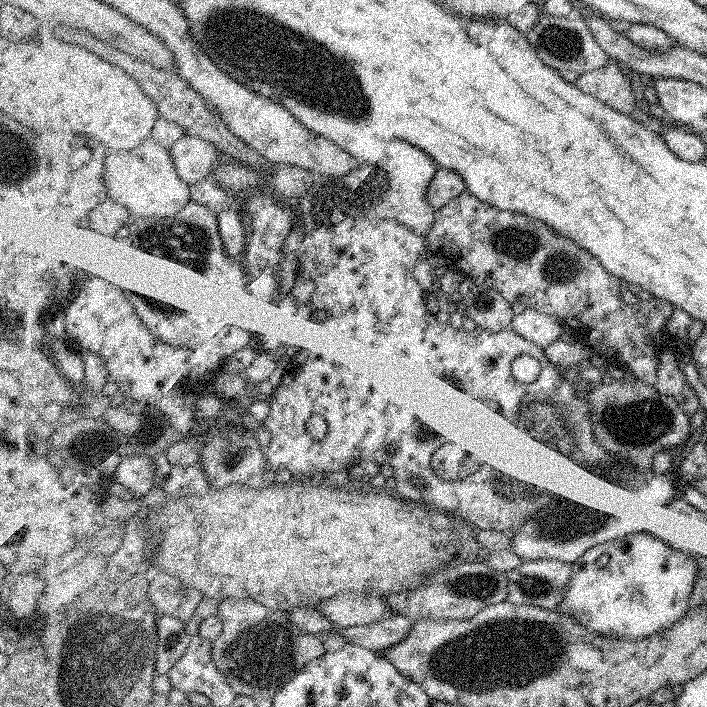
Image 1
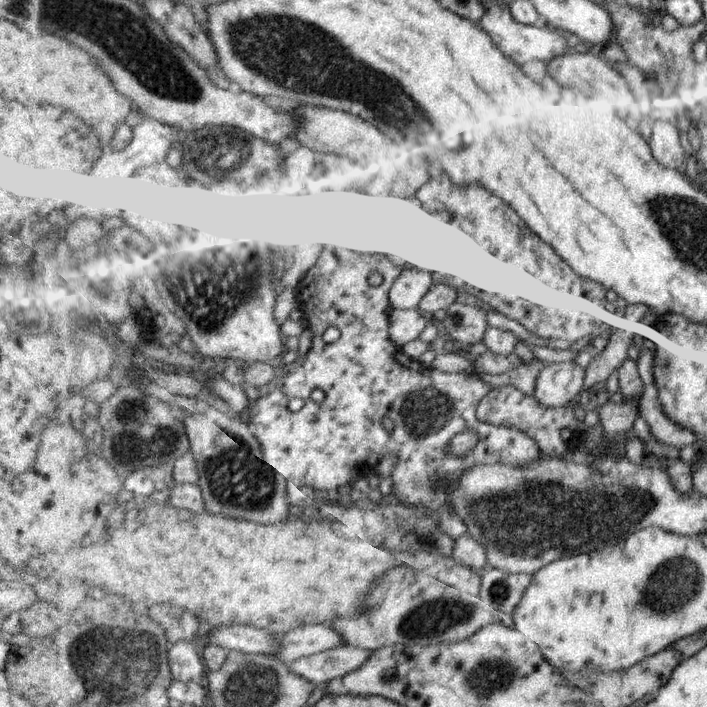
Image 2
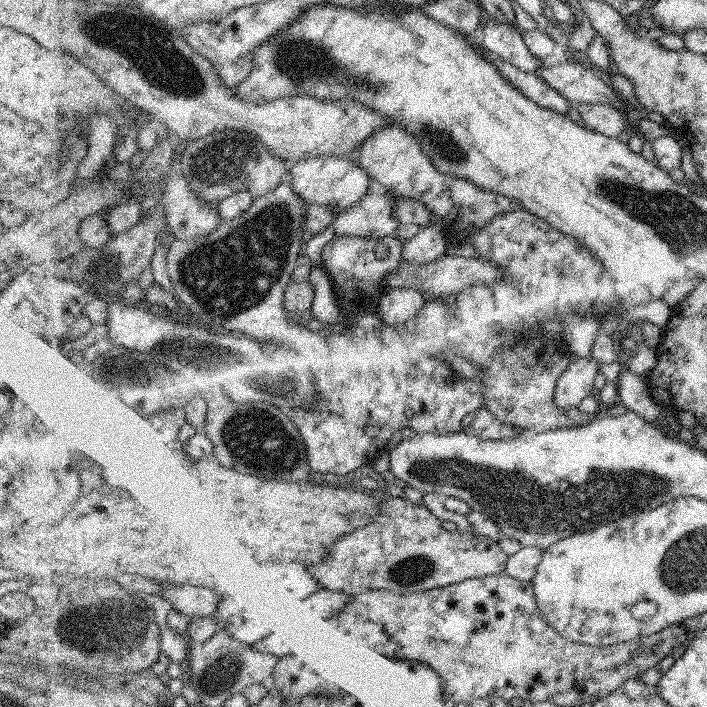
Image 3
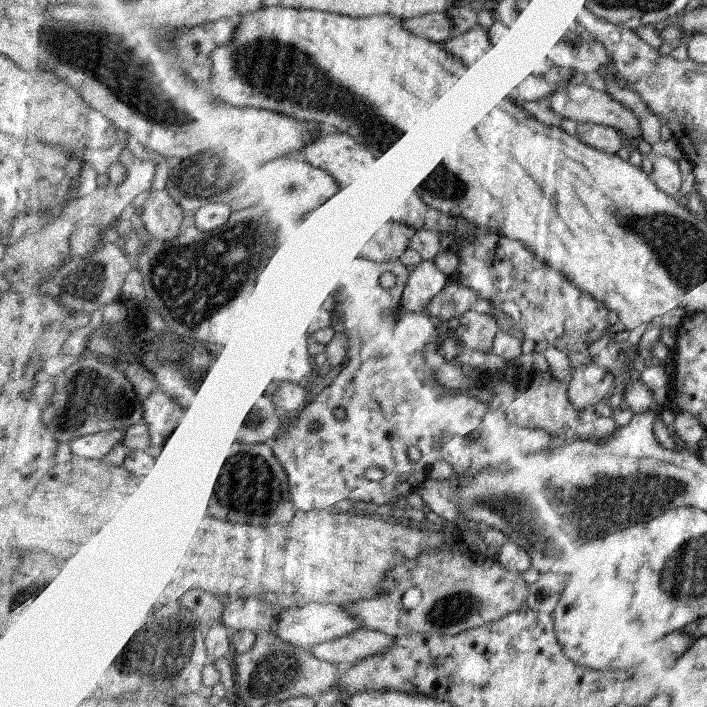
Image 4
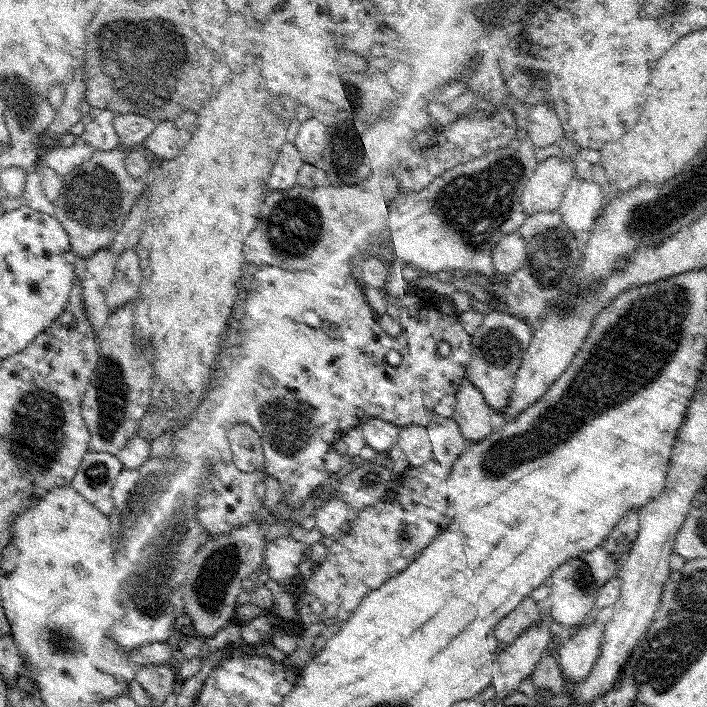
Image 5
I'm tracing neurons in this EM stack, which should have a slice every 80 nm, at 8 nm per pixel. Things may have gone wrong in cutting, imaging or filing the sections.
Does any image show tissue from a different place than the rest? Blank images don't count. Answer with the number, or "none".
none

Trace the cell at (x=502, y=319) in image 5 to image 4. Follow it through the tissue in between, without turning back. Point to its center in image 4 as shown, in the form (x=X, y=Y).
(x=286, y=182)

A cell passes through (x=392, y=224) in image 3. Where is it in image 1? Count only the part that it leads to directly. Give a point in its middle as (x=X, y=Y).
(x=446, y=187)

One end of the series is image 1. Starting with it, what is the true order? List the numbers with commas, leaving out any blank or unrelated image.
1, 5, 2, 4, 3

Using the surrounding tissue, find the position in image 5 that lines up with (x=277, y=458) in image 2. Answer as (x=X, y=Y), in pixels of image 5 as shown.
(x=279, y=288)

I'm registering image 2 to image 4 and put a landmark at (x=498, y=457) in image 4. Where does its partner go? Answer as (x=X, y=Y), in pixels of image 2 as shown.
(x=446, y=443)

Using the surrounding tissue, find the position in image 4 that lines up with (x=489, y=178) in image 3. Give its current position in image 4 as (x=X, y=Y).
(x=482, y=206)

